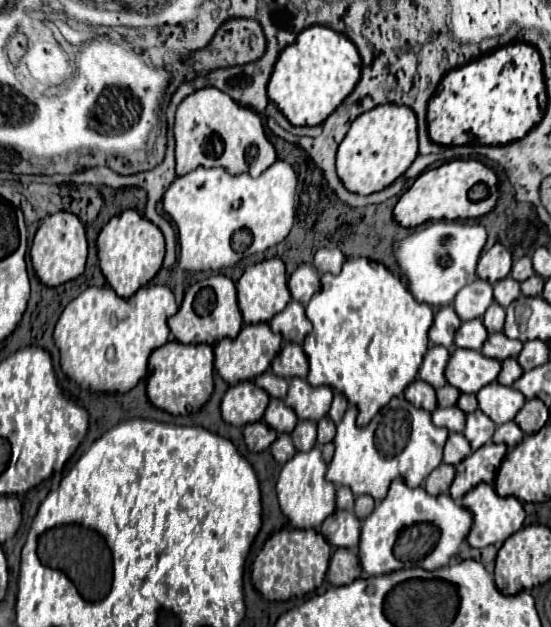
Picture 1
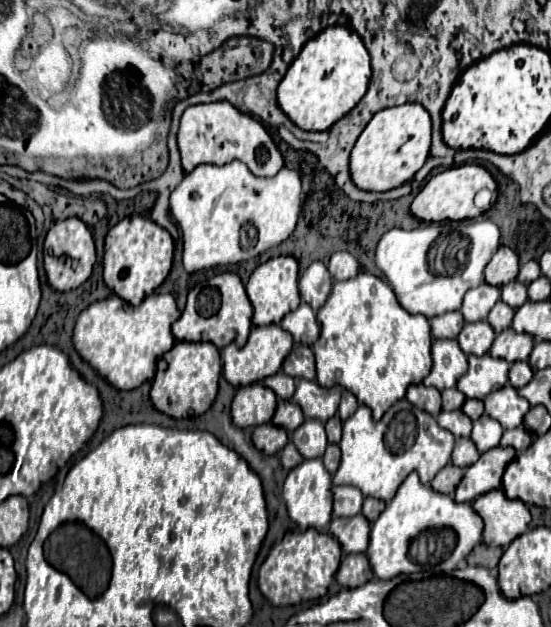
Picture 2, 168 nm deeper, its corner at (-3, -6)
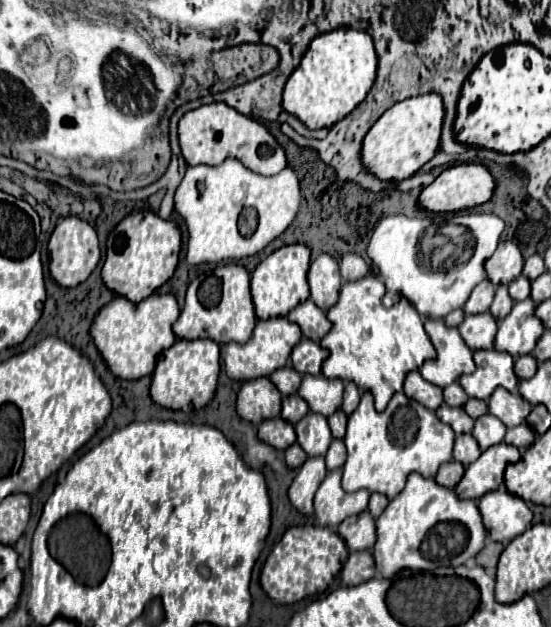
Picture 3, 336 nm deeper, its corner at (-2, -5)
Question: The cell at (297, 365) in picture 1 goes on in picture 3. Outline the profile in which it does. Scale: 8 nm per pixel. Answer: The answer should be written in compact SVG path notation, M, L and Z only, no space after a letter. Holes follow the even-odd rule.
M303 338L291 352L291 364L299 374L311 374L319 376L321 374L321 362L327 358L325 348L315 344L313 340Z

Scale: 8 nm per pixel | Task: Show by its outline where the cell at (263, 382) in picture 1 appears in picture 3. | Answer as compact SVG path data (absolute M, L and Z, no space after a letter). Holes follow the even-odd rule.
M283 366L271 374L271 382L277 386L281 394L295 394L301 384L301 374L295 372L291 366Z

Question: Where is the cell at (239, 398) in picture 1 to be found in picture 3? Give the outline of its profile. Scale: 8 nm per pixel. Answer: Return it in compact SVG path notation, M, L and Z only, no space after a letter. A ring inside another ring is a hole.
M257 378L243 382L237 396L237 414L251 422L261 424L263 420L275 418L281 412L281 392L269 378Z

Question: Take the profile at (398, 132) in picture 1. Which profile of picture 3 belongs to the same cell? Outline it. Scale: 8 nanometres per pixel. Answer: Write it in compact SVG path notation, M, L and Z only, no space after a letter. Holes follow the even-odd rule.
M433 92L393 104L389 110L383 112L383 116L371 126L371 130L363 138L361 146L363 166L383 182L405 180L413 176L423 164L427 164L435 156L439 148L441 120L443 120L441 96Z

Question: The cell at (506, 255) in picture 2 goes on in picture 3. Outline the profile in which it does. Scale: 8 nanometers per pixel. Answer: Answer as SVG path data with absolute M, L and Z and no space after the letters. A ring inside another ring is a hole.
M509 240L499 242L495 254L485 264L487 278L495 286L511 284L521 274L521 268L523 268L521 250L513 242L509 242Z

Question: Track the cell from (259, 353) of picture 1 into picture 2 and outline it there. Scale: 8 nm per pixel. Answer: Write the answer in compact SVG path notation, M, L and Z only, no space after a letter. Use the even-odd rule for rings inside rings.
M272 323L272 325L262 325L262 327L252 327L250 337L246 341L244 347L236 349L234 343L226 345L222 349L222 367L224 367L224 377L228 383L232 383L234 387L244 387L250 383L258 383L264 381L266 377L274 375L280 371L282 361L286 359L286 355L292 349L292 335L288 331L284 331L280 325Z

